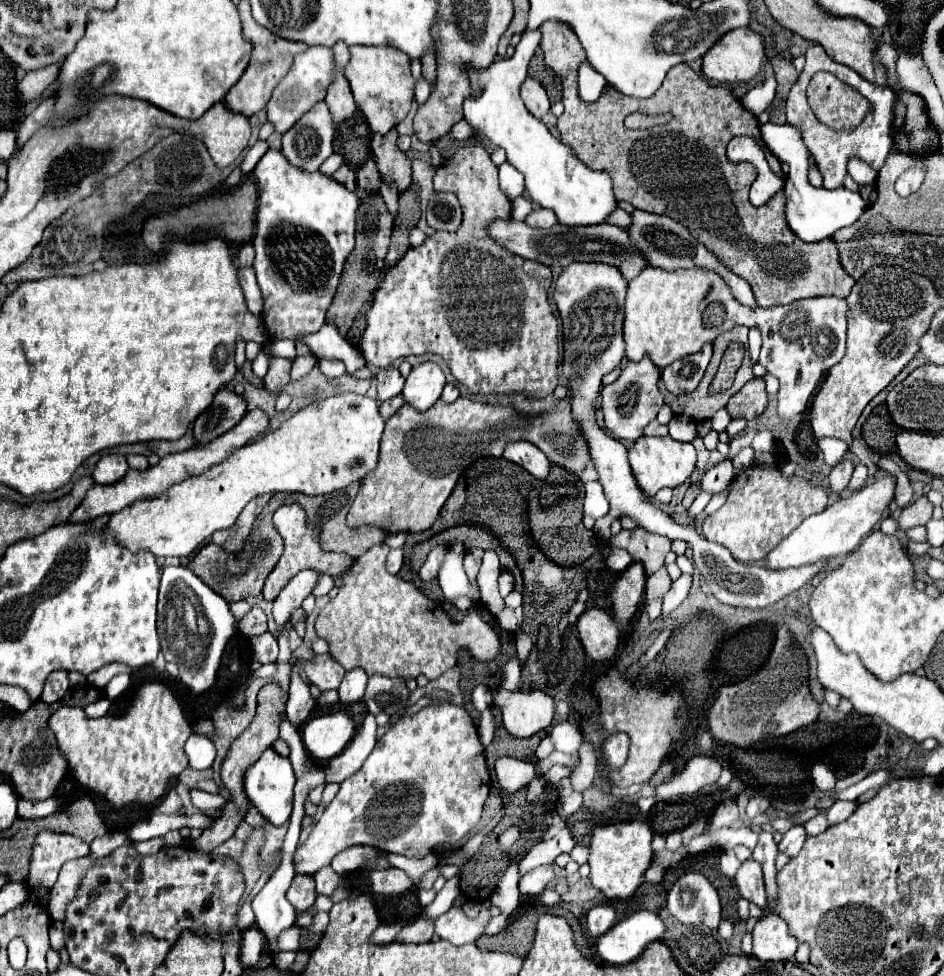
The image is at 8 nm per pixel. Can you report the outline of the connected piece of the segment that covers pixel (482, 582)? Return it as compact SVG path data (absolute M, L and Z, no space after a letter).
M486 551L482 559L482 567L478 573L478 585L482 603L488 607L492 615L498 615L504 609L504 599L498 593L498 575L500 575L500 563L496 551Z

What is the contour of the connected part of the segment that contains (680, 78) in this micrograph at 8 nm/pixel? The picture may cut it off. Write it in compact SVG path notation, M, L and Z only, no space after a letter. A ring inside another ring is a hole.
M546 21L540 25L540 49L544 51L544 63L562 79L562 103L564 113L558 119L558 131L562 143L570 145L578 159L594 171L606 171L612 177L614 193L618 201L628 201L636 209L666 215L670 219L680 221L686 225L686 229L732 273L746 279L754 291L754 297L760 307L772 307L772 305L786 305L798 299L806 297L820 297L820 295L834 295L834 297L848 297L850 289L854 287L854 279L844 273L844 267L840 265L838 247L832 239L806 243L800 241L796 235L792 235L792 229L788 229L786 217L784 217L784 189L778 191L766 205L754 207L748 201L748 189L756 179L756 169L750 163L732 163L726 157L726 145L736 135L748 135L752 137L762 151L766 153L766 161L770 169L786 179L786 175L780 169L780 161L766 149L762 137L760 137L760 123L758 119L742 107L742 103L732 97L732 93L724 87L710 85L704 77L694 73L688 65L676 65L668 71L662 87L648 99L628 97L616 91L614 87L606 87L598 101L588 103L580 99L578 95L578 67L582 65L582 45L574 31L558 21ZM632 111L640 111L644 115L662 115L672 113L672 121L660 127L644 129L644 131L628 131L624 127L624 117Z

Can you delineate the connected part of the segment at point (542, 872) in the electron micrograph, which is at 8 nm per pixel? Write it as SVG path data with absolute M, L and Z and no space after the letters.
M540 865L540 867L528 871L526 875L520 877L520 883L518 883L520 895L536 897L536 895L540 895L552 883L552 879L554 879L552 865Z

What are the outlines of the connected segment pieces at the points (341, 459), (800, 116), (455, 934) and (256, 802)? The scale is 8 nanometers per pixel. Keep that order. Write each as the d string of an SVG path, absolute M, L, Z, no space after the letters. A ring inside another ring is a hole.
M346 393L338 397L328 397L306 409L296 411L278 429L270 431L262 439L256 439L240 449L236 449L224 463L218 463L204 471L202 475L190 477L182 483L172 485L164 497L156 501L138 501L132 507L116 513L104 527L104 533L114 535L114 539L128 551L136 553L148 549L154 557L182 557L190 555L202 541L212 537L214 531L228 529L244 509L244 505L262 493L278 491L298 491L304 495L328 495L348 487L352 481L366 477L378 465L378 443L384 431L384 419L378 413L378 405L370 397Z
M812 45L808 51L806 51L806 65L804 65L804 71L800 73L796 85L792 87L788 99L786 99L786 121L792 125L792 127L798 127L800 133L802 133L802 139L804 143L808 145L808 151L812 153L812 157L816 159L818 163L818 169L824 177L824 187L826 189L838 189L838 187L844 187L844 179L848 175L848 161L852 157L858 157L862 159L864 163L868 163L872 169L880 169L884 165L884 159L886 155L890 153L892 149L892 139L890 139L890 125L892 125L892 105L894 105L894 99L896 95L892 93L892 89L888 87L878 87L878 85L872 85L868 83L866 79L862 79L854 69L846 67L846 65L840 65L836 61L832 61L826 51L820 47L820 45ZM818 71L828 71L832 75L836 75L840 81L848 83L850 87L854 87L856 91L860 91L870 103L872 103L872 113L868 115L868 121L860 125L860 129L854 129L852 133L834 133L832 129L828 129L826 125L822 125L816 115L812 113L808 101L806 101L806 87L810 83L810 79L814 77L814 73Z
M450 907L444 915L430 919L434 923L434 933L440 935L440 939L446 939L454 945L474 943L482 931L486 921L490 919L490 913L482 909L478 919L468 919L460 907Z
M272 747L262 753L262 757L246 771L244 775L244 791L250 803L258 809L262 817L266 817L272 825L284 825L292 813L292 789L296 777L288 757L280 757Z

